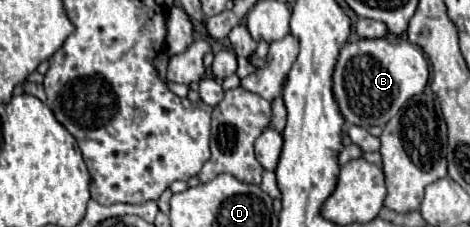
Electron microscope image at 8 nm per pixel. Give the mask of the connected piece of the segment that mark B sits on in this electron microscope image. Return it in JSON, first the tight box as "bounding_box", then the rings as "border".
{"bounding_box":[333,34,429,128],"border":[[[389,34],[377,40],[361,38],[357,42],[347,42],[341,48],[333,74],[333,92],[347,122],[363,128],[383,128],[409,98],[425,90],[427,80],[429,68],[421,48]]]}

